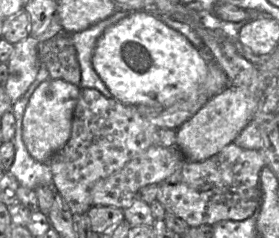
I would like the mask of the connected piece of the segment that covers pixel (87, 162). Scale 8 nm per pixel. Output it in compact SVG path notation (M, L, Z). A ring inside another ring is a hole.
M81 88L70 138L48 162L53 183L71 212L74 215L86 213L93 206L93 186L151 146L158 145L159 129L138 112L136 105L107 98L92 88Z

